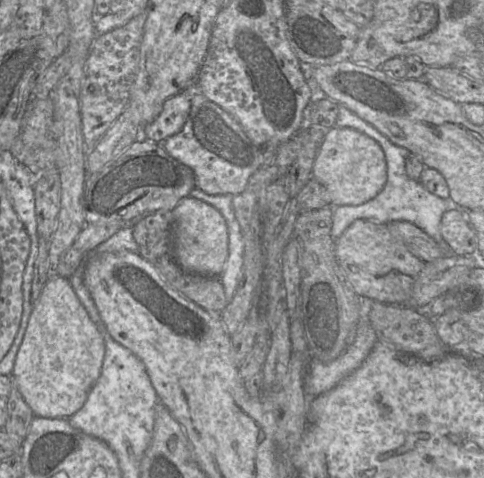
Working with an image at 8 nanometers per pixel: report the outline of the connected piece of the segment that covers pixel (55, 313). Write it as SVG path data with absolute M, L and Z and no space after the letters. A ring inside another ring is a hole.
M51 277L46 281L41 296L34 305L11 377L34 416L69 419L85 404L100 376L104 355L103 336L78 299L69 279Z

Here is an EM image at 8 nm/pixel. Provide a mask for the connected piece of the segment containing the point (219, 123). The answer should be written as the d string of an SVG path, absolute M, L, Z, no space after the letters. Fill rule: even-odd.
M196 84L189 86L182 93L185 93L191 102L189 115L181 131L162 141L162 147L171 157L192 170L196 188L210 195L234 196L242 193L251 176L262 167L260 148L249 139L239 122L207 99Z

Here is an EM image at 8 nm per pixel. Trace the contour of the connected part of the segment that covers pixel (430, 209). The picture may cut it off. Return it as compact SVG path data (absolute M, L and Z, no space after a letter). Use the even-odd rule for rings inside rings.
M339 106L336 127L351 128L374 139L383 149L387 165L387 181L383 189L371 200L360 205L344 205L332 208L331 236L337 239L355 220L365 219L374 223L388 224L393 221L408 221L426 232L443 249L445 254L453 254L441 234L441 219L447 209L446 199L450 192L444 176L436 169L425 167L420 180L408 177L405 160L409 150L393 144L372 125L361 119L345 106Z

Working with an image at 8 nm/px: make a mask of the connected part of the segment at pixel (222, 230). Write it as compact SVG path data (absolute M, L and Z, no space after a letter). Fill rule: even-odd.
M191 197L182 199L172 213L173 248L177 264L187 273L219 278L228 256L228 230L221 213Z

